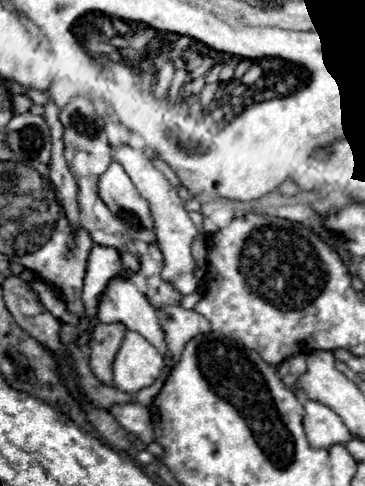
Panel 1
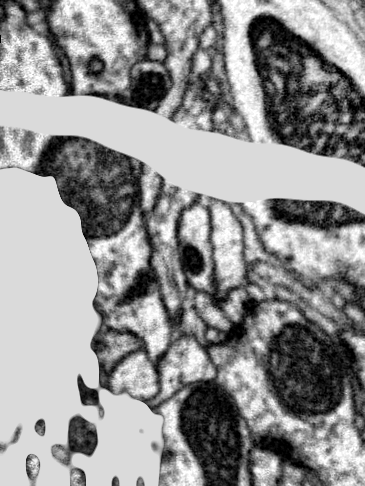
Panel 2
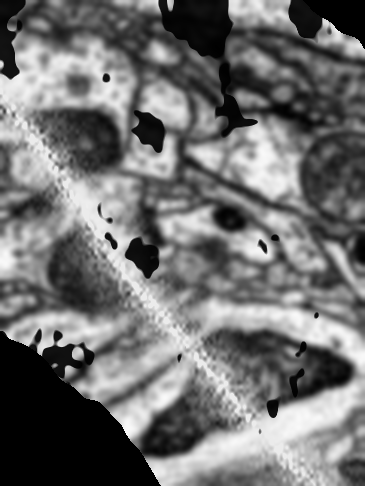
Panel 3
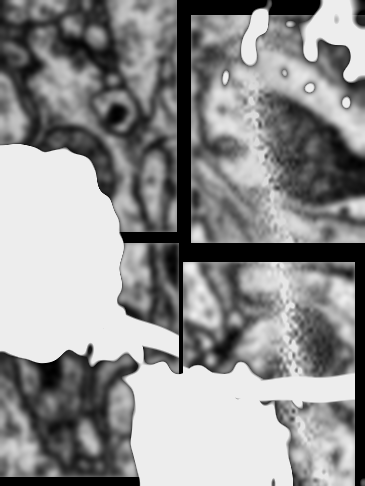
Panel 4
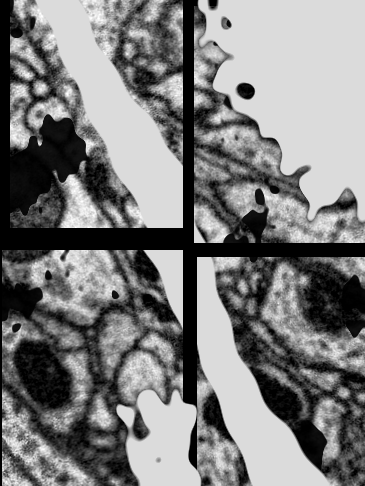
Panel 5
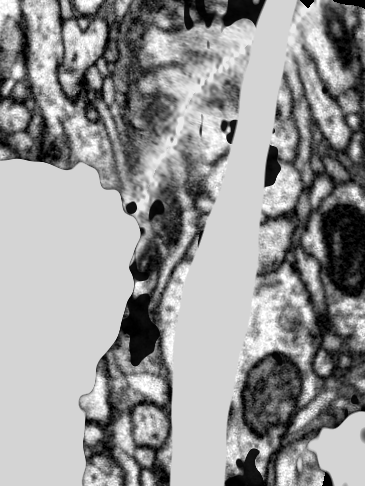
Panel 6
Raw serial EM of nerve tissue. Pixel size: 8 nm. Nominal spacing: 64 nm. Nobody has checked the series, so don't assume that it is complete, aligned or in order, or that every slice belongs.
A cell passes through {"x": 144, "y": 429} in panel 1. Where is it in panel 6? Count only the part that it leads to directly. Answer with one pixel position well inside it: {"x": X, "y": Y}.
{"x": 321, "y": 185}

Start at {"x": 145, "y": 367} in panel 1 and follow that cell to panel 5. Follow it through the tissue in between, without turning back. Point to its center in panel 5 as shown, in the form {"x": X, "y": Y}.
{"x": 142, "y": 382}

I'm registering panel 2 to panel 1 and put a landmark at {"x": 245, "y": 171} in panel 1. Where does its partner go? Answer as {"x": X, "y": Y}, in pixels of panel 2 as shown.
{"x": 312, "y": 264}

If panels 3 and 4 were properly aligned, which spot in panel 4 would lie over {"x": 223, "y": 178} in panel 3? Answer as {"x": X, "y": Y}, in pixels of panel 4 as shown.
{"x": 152, "y": 285}

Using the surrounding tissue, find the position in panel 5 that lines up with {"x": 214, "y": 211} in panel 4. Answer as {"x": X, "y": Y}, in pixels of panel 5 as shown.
{"x": 199, "y": 162}

